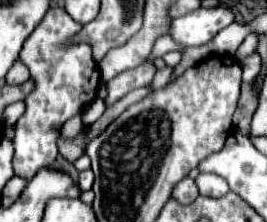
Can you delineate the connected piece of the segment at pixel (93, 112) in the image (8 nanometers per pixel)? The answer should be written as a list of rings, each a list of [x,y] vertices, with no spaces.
[[[97,97],[95,101],[89,103],[89,107],[85,107],[85,111],[83,111],[83,125],[85,127],[93,125],[103,115],[103,111],[105,111],[105,103],[103,103],[103,99]]]

